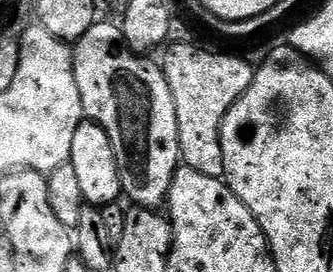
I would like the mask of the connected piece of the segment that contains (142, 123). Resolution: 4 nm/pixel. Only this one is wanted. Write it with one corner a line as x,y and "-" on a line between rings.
103,20
96,21
94,26
91,26
89,32
84,38
79,39
77,45
74,47
75,59
75,76
77,86
80,89
80,96
82,98
83,113
90,121
95,122
101,129
107,131
107,135
111,138
111,143
115,149
115,154
118,156
121,163
121,173
123,175
123,194
126,197
131,197
135,201
134,205
139,208
159,208
163,202
168,201
171,193
171,186
174,184
175,174
181,168
181,143
179,141
179,127
181,119
177,116
177,108
173,100
173,92
167,83
167,75
163,73
158,65
147,62
146,57
140,56
134,50
130,49
123,40
122,29
118,25
115,26
111,22
103,22

